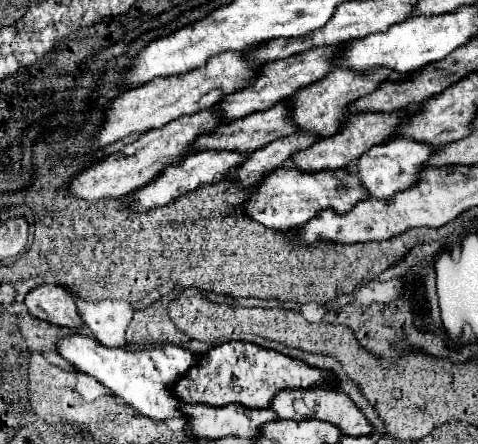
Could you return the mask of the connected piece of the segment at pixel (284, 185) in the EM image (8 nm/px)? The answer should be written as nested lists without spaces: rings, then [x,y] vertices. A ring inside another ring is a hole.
[[[282,166],[274,170],[274,174],[266,174],[266,182],[260,182],[250,200],[244,206],[244,212],[248,212],[256,222],[268,226],[268,228],[298,228],[310,222],[314,216],[318,216],[320,210],[334,210],[336,214],[346,214],[356,206],[360,200],[366,200],[370,194],[358,180],[358,176],[342,170],[330,172],[302,172],[296,166]]]

